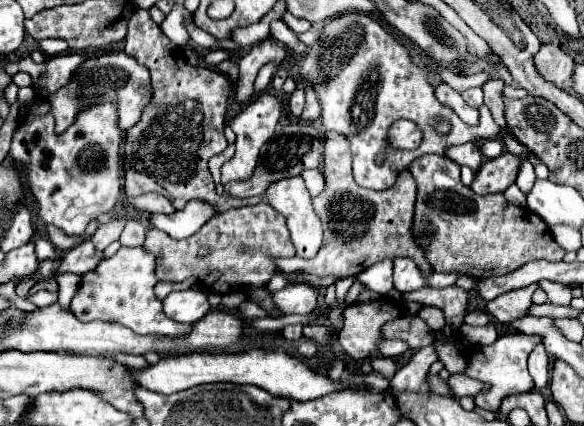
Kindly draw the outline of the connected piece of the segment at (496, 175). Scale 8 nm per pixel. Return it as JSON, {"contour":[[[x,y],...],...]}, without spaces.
{"contour":[[[503,153],[481,165],[481,171],[475,173],[471,189],[477,195],[505,191],[515,181],[517,171],[519,171],[519,159],[511,153]]]}

